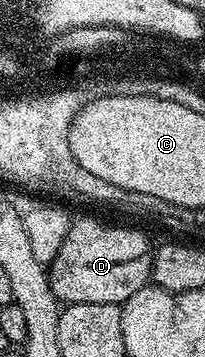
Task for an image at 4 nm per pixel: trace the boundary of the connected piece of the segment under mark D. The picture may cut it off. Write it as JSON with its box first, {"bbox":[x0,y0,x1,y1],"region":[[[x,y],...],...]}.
{"bbox":[48,220,154,305],"region":[[[78,220],[71,223],[68,238],[60,254],[48,265],[50,285],[63,304],[104,302],[123,305],[132,294],[147,287],[152,276],[154,252],[150,240],[138,228],[105,224],[102,220]]]}

